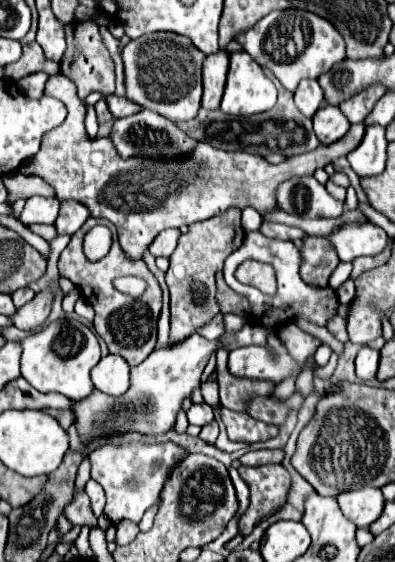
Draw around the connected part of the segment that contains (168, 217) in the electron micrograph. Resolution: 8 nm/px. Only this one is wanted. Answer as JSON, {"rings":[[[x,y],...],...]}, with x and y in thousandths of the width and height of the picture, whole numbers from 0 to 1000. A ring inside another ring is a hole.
{"rings":[[[162,132],[122,139],[116,167],[162,181],[172,206],[152,228],[106,246],[101,270],[71,281],[51,295],[51,306],[91,310],[137,331],[152,359],[203,359],[228,374],[228,384],[278,391],[299,409],[309,445],[339,463],[359,459],[359,448],[420,406],[456,406],[486,395],[527,391],[592,367],[608,374],[638,367],[658,381],[699,370],[694,342],[709,320],[795,310],[800,299],[820,299],[825,292],[841,292],[846,285],[901,267],[922,246],[922,221],[896,221],[851,256],[810,256],[810,263],[739,278],[714,292],[684,292],[663,278],[628,270],[552,267],[527,253],[501,253],[486,270],[441,285],[370,285],[365,278],[309,281],[294,263],[284,263],[284,249],[223,246],[213,228],[218,189],[197,174],[192,153]]]}

